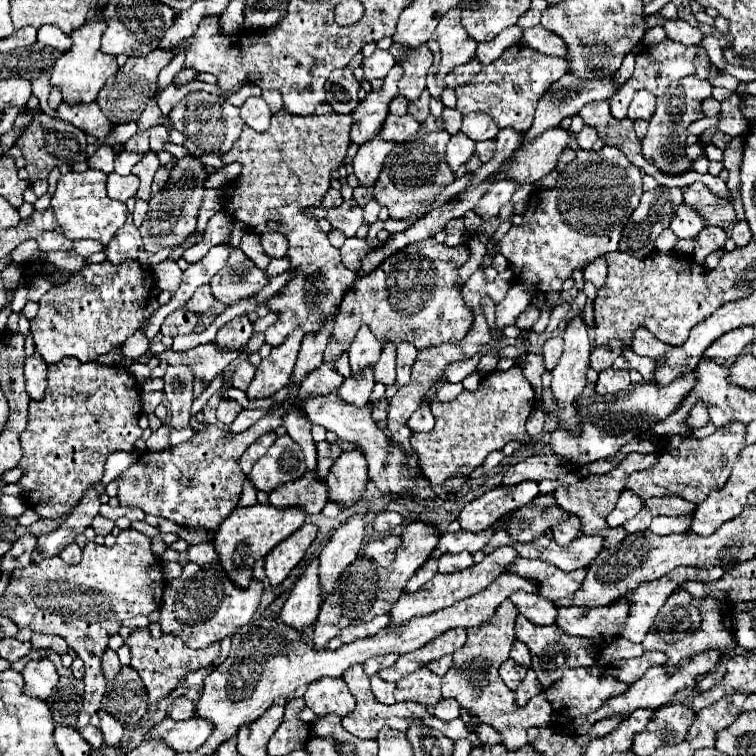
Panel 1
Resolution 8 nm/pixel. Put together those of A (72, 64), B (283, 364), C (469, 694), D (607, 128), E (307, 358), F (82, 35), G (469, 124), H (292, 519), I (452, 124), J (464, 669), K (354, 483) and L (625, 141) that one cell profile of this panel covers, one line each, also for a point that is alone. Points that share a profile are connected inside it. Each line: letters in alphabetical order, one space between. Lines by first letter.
A F
B
C J
D L
E
G
H
I
K

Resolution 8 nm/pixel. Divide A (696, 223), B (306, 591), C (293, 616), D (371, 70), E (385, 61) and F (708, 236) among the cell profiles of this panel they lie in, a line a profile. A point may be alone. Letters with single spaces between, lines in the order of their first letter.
A
B C
D E
F

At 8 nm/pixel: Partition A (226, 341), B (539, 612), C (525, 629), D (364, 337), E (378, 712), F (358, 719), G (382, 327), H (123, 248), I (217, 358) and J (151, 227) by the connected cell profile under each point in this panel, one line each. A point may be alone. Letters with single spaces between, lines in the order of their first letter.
A
B
C
D
E F
G
H
I
J

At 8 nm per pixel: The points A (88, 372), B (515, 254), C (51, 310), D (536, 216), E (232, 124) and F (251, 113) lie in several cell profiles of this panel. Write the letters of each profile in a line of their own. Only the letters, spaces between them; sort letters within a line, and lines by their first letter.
A
B D
C
E
F

